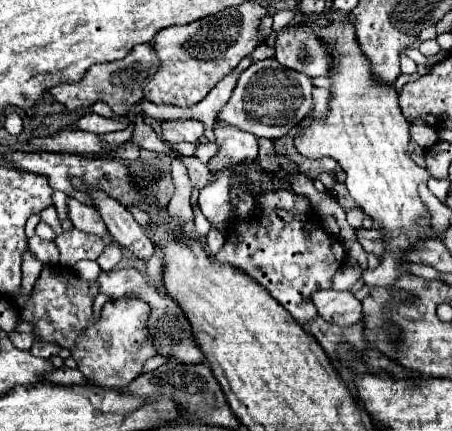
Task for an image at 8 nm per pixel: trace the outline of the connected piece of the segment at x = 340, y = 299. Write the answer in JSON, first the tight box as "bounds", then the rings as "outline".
{"bounds":[311,290,363,326],"outline":[[[317,290],[311,300],[317,306],[319,316],[331,324],[353,326],[363,320],[361,302],[351,292]]]}

